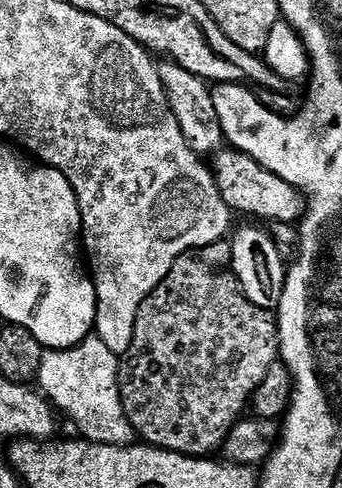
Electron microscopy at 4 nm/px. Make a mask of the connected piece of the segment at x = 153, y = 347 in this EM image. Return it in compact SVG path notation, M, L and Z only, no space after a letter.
M229 241L212 243L206 247L197 247L180 255L175 265L167 273L167 277L157 288L150 293L147 301L139 309L135 317L135 337L131 337L131 345L119 363L119 382L121 384L121 404L125 410L125 417L130 427L138 436L141 435L150 447L161 447L165 451L174 451L180 455L196 455L209 457L213 450L224 448L225 438L237 423L237 420L246 414L247 404L252 400L254 393L263 385L267 373L273 363L278 362L279 348L277 345L277 321L274 312L259 309L259 305L251 305L241 291L239 281L233 276L233 244Z

